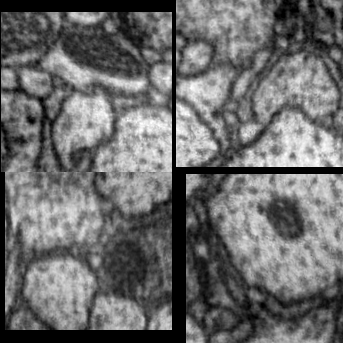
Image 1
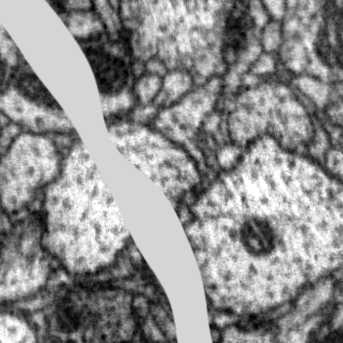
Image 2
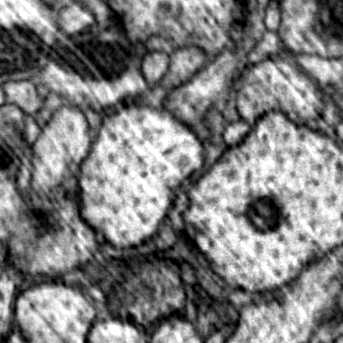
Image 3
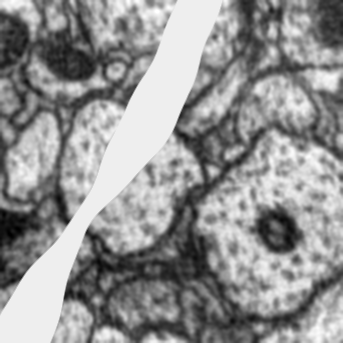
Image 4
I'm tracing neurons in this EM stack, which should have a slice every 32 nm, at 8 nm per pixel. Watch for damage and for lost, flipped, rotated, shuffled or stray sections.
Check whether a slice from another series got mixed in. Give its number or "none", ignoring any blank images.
none

